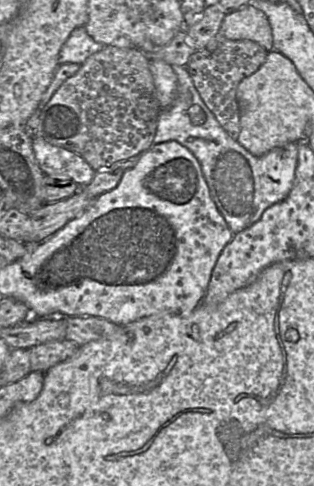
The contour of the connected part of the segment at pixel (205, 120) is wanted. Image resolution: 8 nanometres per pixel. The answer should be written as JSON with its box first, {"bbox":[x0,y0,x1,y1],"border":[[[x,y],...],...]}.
{"bbox":[153,65,298,234],"border":[[[171,65],[177,76],[177,94],[172,104],[160,111],[153,144],[176,141],[198,160],[210,196],[230,230],[235,234],[261,217],[271,205],[289,194],[297,166],[298,143],[275,147],[256,157],[233,140],[203,103],[184,66]]]}

